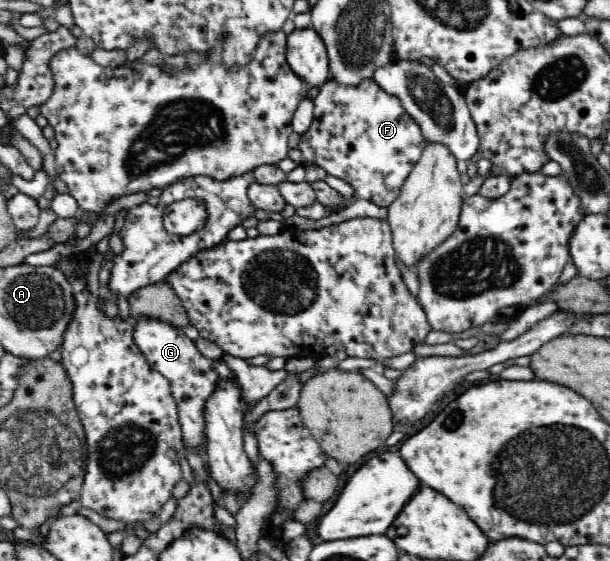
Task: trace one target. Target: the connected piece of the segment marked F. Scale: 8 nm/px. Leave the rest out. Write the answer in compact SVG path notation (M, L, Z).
M373 78L358 86L342 86L330 79L319 86L313 103L314 121L308 132L300 136L299 150L304 163L320 166L327 175L350 183L354 187L354 196L388 208L401 194L406 178L427 146L416 120L406 113L399 98L382 90Z

